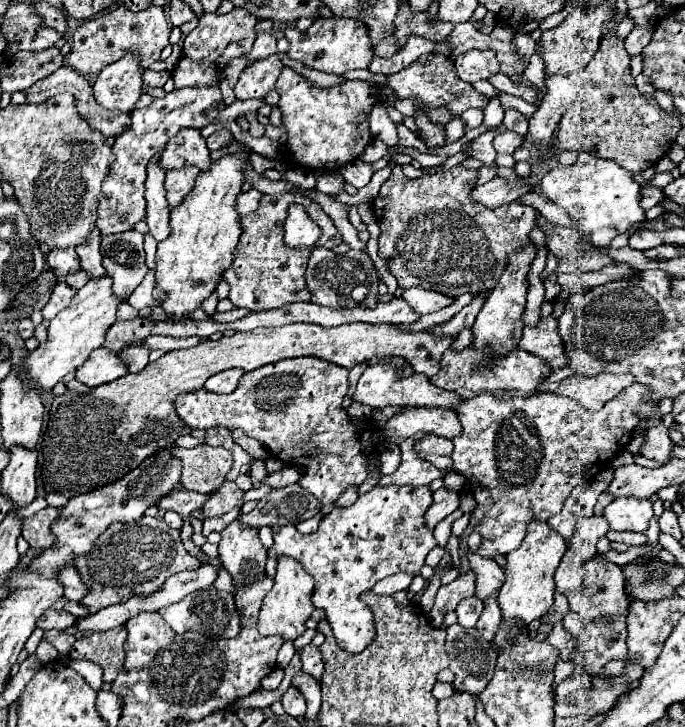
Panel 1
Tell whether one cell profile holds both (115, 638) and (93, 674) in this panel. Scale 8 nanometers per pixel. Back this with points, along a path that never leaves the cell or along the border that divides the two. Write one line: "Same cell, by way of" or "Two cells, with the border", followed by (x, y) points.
Two cells, with the border (67, 660), (87, 660), (92, 661), (93, 663), (98, 663), (103, 668), (104, 681)

